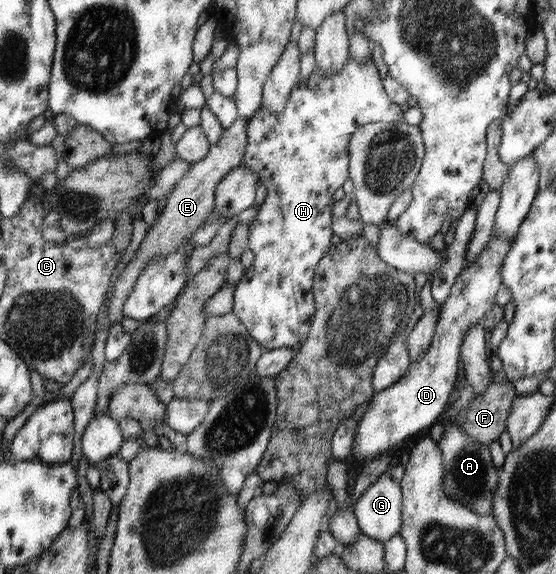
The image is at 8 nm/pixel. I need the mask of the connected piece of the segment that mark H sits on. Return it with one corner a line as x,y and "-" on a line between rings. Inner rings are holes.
370,53
370,58
365,64
359,64
354,61
352,56
348,60
348,64
344,66
343,70
340,70
333,76
323,76
320,73
320,68
315,66
307,83
300,80
296,87
291,91
289,98
287,99
286,107
283,109
282,114
274,114
260,107
257,113
249,118
248,122
248,148
242,167
251,170
255,176
257,176
259,185
264,185
267,189
267,193
261,206
257,206
257,216
255,220
249,223
249,250
253,252
254,261
251,268
246,269
243,278
235,285
234,300
235,304
232,309
232,313
237,314
242,323
247,326
247,330
250,330
250,334
254,336
257,341
262,345
265,350
273,350
281,347
292,348
293,350
299,350
303,342
306,341
311,328
311,318
315,315
315,302
313,294
313,277
317,276
318,265
321,264
323,256
329,253
329,246
331,246
331,210
333,210
333,196
335,192
343,186
343,182
350,178
350,144
349,138
353,137
353,134
360,128
371,122
398,122
402,120
405,108
398,104
393,104
389,100
389,96
385,94
383,86
381,86
381,74
377,72
377,66
373,63
373,58

